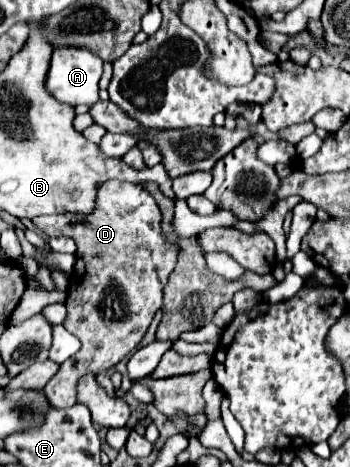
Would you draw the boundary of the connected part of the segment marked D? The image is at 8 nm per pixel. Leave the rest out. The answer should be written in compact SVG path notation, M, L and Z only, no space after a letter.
M110 180L98 186L96 194L96 208L90 214L56 214L56 216L38 216L34 218L34 226L44 232L46 236L68 236L76 242L76 264L70 276L68 298L66 298L66 320L64 328L72 332L80 342L82 348L78 354L68 358L60 364L58 374L50 378L50 382L42 388L48 402L58 408L68 408L76 404L76 382L86 372L102 372L112 370L116 362L120 362L128 352L136 348L142 340L148 324L152 322L156 310L162 306L162 288L174 270L178 246L168 244L160 234L160 220L162 214L154 202L154 198L134 182L120 182Z

